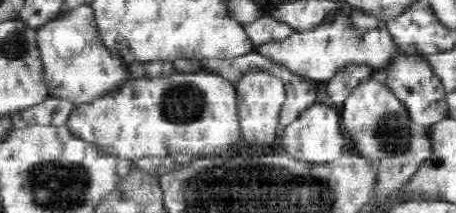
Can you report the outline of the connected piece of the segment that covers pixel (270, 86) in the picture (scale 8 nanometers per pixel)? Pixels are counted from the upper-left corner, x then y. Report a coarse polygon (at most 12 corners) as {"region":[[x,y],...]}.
{"region":[[251,68],[235,84],[242,140],[272,142],[284,81]]}

